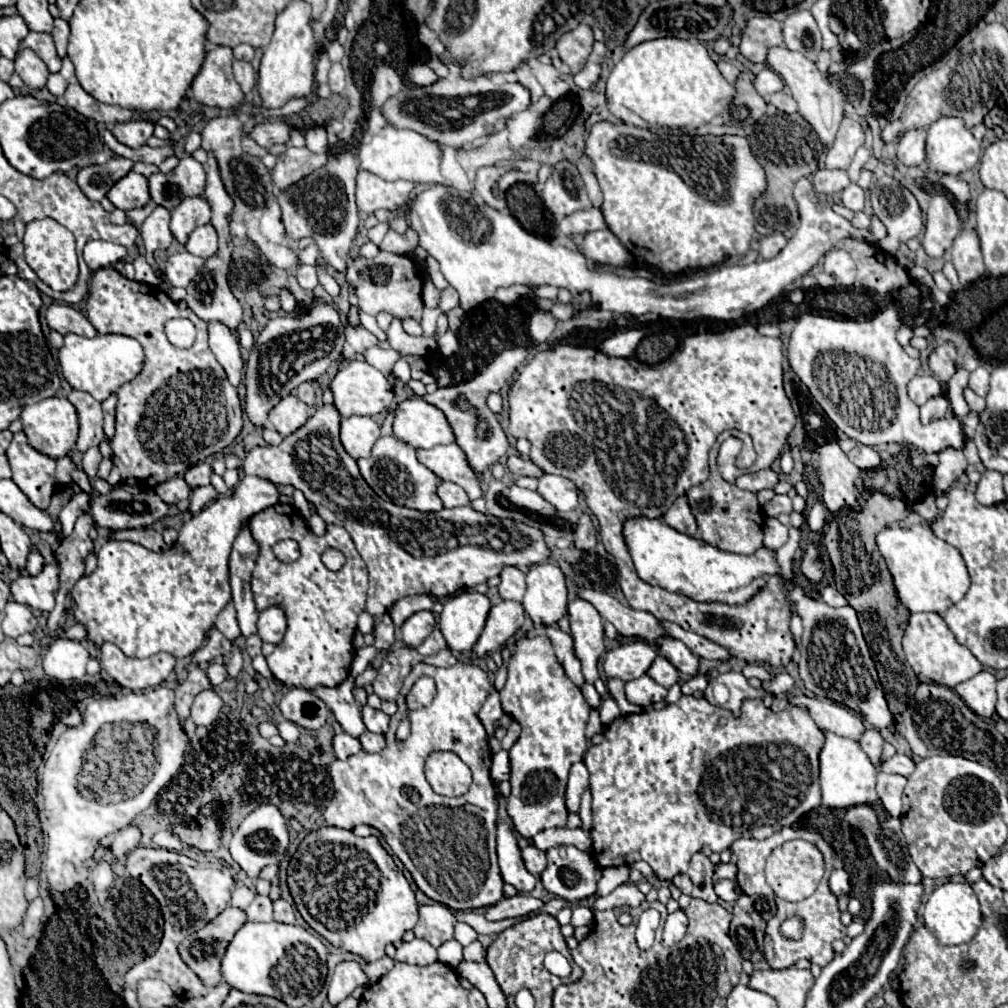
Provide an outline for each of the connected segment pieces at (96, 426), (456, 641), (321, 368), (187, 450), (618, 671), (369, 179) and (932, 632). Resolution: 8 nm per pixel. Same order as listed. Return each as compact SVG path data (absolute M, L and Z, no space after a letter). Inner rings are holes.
M72 390L68 394L68 400L76 406L78 418L80 418L80 436L78 436L76 448L80 452L86 452L88 448L98 446L102 440L106 440L102 432L104 414L102 414L100 402L94 400L88 392L80 392L80 390Z
M460 592L444 602L440 614L440 630L454 652L468 652L478 642L486 616L490 614L492 602L486 594Z
M326 304L310 306L306 316L274 318L262 330L246 362L246 414L256 426L264 426L268 410L302 382L316 380L338 360L344 344L344 324L338 312Z
M116 268L94 272L86 312L96 330L136 338L146 354L138 378L116 392L116 434L110 446L114 452L112 462L120 468L122 482L128 482L128 476L132 476L144 486L154 488L234 442L244 422L242 406L236 388L226 380L226 372L222 372L222 366L208 348L204 320L190 308L180 310L164 290L128 280ZM172 318L188 318L196 326L196 342L188 350L168 342L164 324Z
M646 642L618 644L606 652L602 668L608 678L620 678L624 682L630 682L646 674L654 658L656 652Z
M360 170L356 178L356 204L366 214L374 214L380 208L398 210L406 202L412 188L412 182L388 182L372 172Z
M934 612L910 614L908 626L904 630L902 646L906 652L908 664L912 666L912 670L916 674L920 674L940 686L946 686L946 688L954 688L956 684L970 680L972 676L976 676L982 670L982 664L976 660L976 656L954 640L954 634L946 626L946 622Z

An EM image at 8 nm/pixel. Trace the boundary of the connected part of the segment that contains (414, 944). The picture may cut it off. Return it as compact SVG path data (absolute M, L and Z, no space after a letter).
M414 938L412 942L406 942L396 950L394 960L422 966L422 964L434 964L438 960L438 954L436 954L436 948L426 940Z

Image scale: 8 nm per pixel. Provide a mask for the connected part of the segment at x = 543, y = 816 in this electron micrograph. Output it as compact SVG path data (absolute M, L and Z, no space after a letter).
M520 636L514 642L514 654L508 658L508 680L500 690L500 700L504 712L522 726L522 734L510 748L510 784L512 794L508 798L508 814L512 824L524 838L532 838L546 828L566 828L568 810L564 804L568 772L572 762L580 762L588 744L584 738L586 720L590 706L584 700L580 688L564 674L562 664L554 654L554 646L546 636Z

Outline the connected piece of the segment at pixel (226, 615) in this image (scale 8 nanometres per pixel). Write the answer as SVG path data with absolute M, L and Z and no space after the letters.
M230 600L226 604L226 608L218 614L218 620L216 620L216 628L228 638L228 640L236 640L240 636L240 626L238 626L238 620L236 620L236 612L234 612L234 602Z

